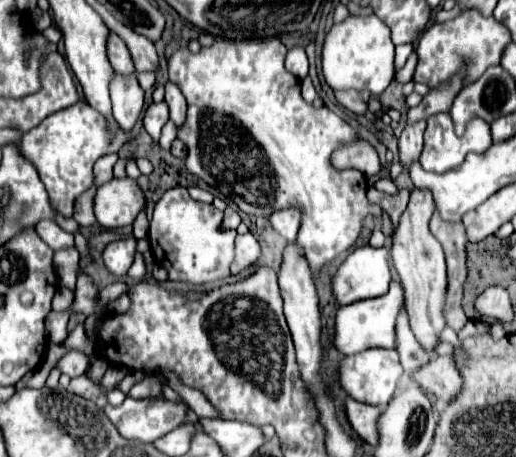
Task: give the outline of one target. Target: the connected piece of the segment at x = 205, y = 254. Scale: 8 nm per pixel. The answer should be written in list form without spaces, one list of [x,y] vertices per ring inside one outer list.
[[[173,187],[165,191],[165,195],[155,205],[149,227],[155,263],[169,271],[171,281],[187,281],[195,285],[213,283],[231,275],[229,265],[233,261],[235,235],[237,231],[223,227],[223,211],[209,203],[191,199],[185,187]]]

